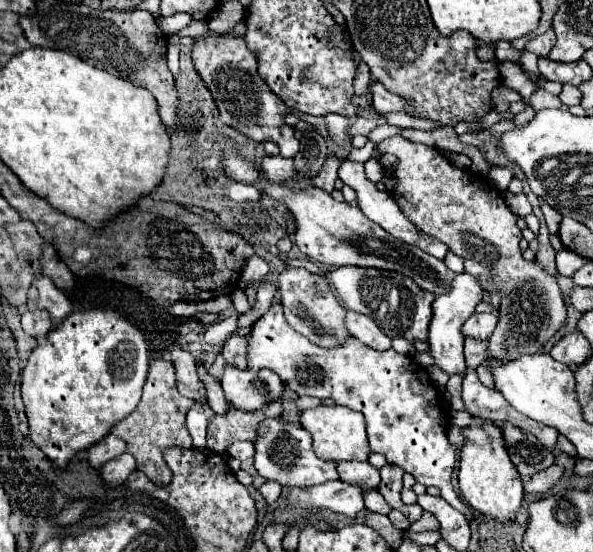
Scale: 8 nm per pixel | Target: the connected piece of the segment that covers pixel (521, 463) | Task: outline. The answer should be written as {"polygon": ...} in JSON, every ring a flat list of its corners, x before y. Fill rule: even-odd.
{"polygon":[[504,421,500,423,500,431,504,435,504,445,508,455,522,477,530,477,538,471,548,469,554,463,552,453,532,435,524,435,522,429]]}

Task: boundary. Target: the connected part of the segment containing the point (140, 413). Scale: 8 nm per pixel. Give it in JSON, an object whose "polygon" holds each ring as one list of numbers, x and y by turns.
{"polygon":[[154,359,150,363,150,373,144,385,142,399,134,413,130,413,126,419,118,421,112,427,112,433,126,441,128,453,134,455,136,465,140,471,144,471,152,481,162,483,170,481,172,471,168,469,164,461,164,451,168,447,180,447,180,449,192,449,192,437,186,429,186,413,194,405,192,399,182,397,176,389,176,377,172,363,166,359]]}

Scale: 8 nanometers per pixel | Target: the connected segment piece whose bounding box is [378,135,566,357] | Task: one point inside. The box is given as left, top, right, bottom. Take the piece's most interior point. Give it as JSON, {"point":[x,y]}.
{"point":[458,207]}

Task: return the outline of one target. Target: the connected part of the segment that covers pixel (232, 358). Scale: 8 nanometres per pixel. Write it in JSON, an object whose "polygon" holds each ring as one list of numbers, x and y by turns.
{"polygon":[[230,335,222,347,222,355,226,363,236,367,246,367,246,349,248,349,248,335]]}

